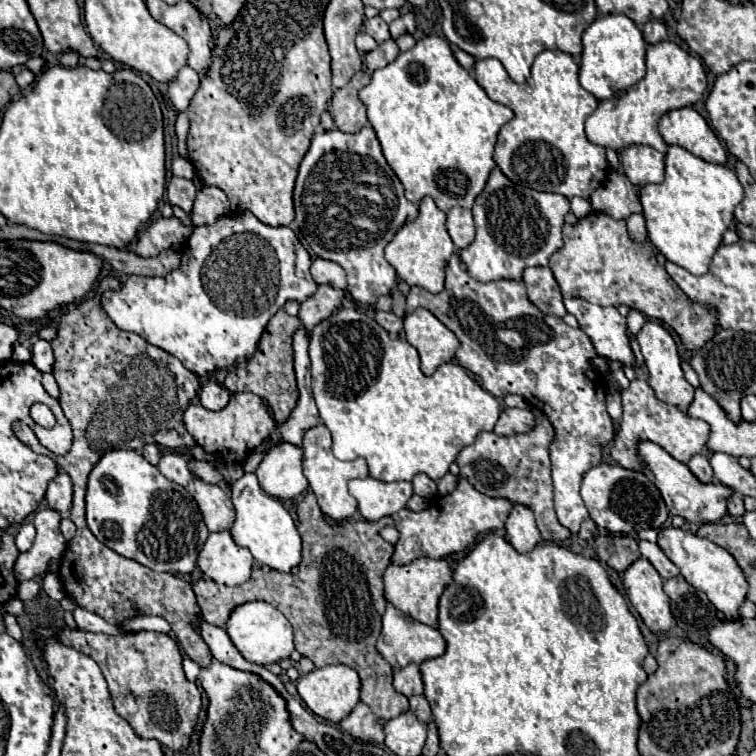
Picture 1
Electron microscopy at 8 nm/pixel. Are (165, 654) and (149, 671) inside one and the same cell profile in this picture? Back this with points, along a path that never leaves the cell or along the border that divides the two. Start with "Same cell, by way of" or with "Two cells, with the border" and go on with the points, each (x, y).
Same cell, by way of (151, 668)

